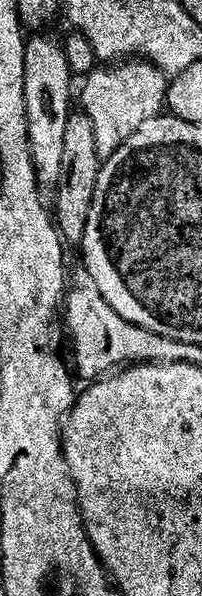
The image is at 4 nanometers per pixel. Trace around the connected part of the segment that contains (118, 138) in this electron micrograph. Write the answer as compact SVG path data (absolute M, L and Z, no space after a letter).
M130 60L100 69L104 70L87 80L80 106L93 122L97 155L105 162L134 132L161 115L169 83L163 71L144 60Z

